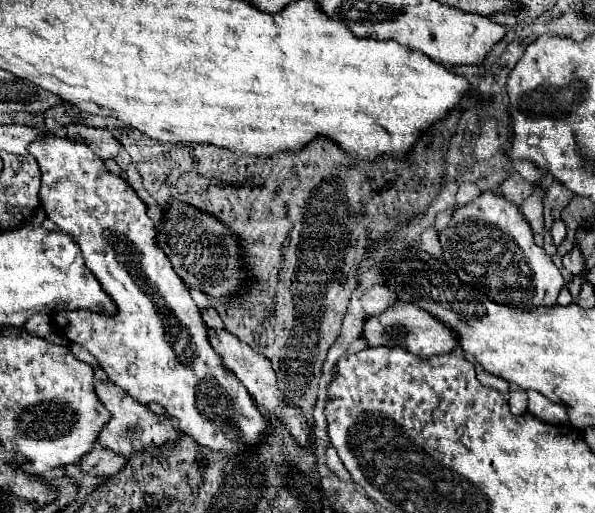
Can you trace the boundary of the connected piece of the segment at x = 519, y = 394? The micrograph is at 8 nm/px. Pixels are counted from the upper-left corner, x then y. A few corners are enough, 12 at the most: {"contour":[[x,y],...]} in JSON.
{"contour":[[511,391],[509,405],[515,415],[527,411],[527,393]]}

